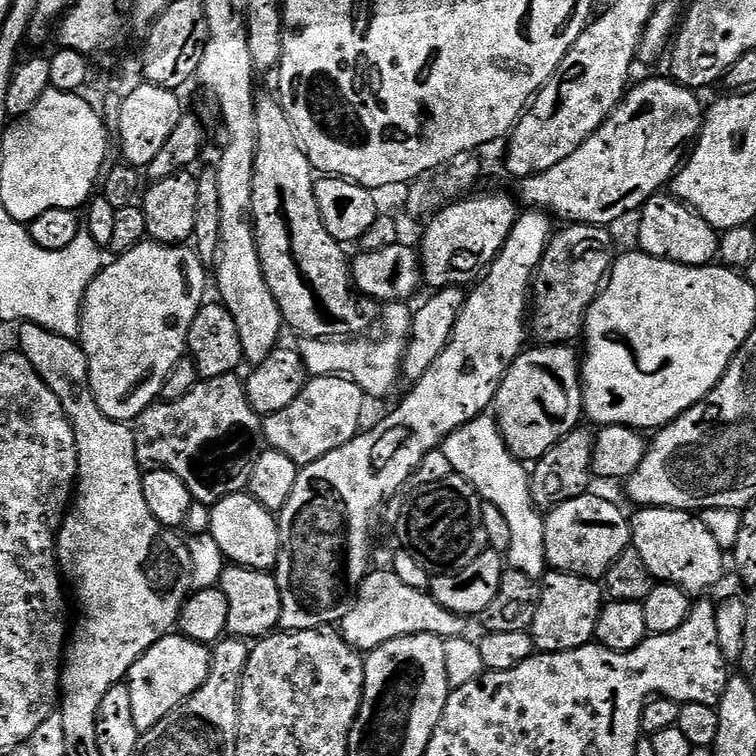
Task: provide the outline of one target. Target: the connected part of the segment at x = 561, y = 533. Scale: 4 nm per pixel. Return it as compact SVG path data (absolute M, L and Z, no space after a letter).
M585 494L562 502L544 516L546 558L549 569L572 572L576 576L602 578L608 568L631 545L632 526L629 517L612 500Z

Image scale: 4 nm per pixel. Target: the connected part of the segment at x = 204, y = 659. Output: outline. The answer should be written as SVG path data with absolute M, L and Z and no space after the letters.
M182 634L162 636L150 650L134 662L126 683L130 690L130 703L134 709L134 726L141 734L149 732L162 718L166 718L184 700L190 697L206 682L212 666L212 654L207 644L199 644Z

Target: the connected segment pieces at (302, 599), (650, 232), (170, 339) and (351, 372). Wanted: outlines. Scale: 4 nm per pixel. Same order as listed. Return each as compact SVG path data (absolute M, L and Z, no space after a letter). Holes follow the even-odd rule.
M524 210L516 217L516 225L514 230L510 230L510 238L506 238L506 242L502 246L502 250L496 256L487 272L484 273L482 279L467 293L462 310L458 314L458 322L454 326L454 330L450 334L450 342L446 346L446 350L442 350L442 354L434 362L434 366L430 370L426 370L426 374L422 374L420 380L415 381L411 385L412 388L408 392L408 397L389 414L385 420L380 420L372 429L361 431L360 435L355 436L350 442L346 442L346 446L338 446L338 450L330 450L330 454L326 454L322 458L318 458L318 462L313 464L305 464L300 468L298 478L294 482L294 490L290 490L290 498L286 498L286 506L280 509L278 513L278 523L280 525L280 557L276 559L276 567L274 575L278 582L278 590L280 591L280 628L289 632L297 632L298 630L314 630L315 628L327 628L329 626L339 625L341 620L346 618L346 614L350 614L350 610L356 601L356 592L360 588L360 583L370 571L368 565L368 555L372 552L372 519L376 516L376 511L383 506L384 500L388 500L416 471L420 468L420 463L431 454L432 451L439 449L443 445L445 438L454 430L458 430L466 422L470 422L476 416L485 415L493 407L496 399L496 391L500 385L500 379L506 374L506 370L520 357L520 353L525 351L526 343L524 344L524 335L527 337L530 332L530 297L532 294L532 281L536 275L536 268L539 267L544 257L544 251L548 248L548 242L554 235L554 227L550 221L549 213L539 210Z
M657 194L648 199L638 213L640 229L636 232L639 251L654 258L678 262L682 266L703 268L717 259L721 233L706 222L700 213L671 194ZM713 259L713 260L712 260Z
M145 242L134 246L134 250L130 250L126 254L115 257L111 261L113 264L105 263L100 269L100 273L94 278L94 282L90 282L90 286L84 295L84 307L80 309L80 345L84 348L84 353L88 359L88 369L90 370L90 386L94 390L94 398L98 402L98 406L102 410L102 414L106 414L106 418L118 420L121 422L135 421L137 416L145 412L149 406L157 403L158 397L164 391L164 383L170 374L170 370L174 370L174 366L179 362L188 347L188 335L190 334L190 326L194 322L194 318L198 314L198 310L205 303L204 287L210 284L210 276L206 273L206 265L200 261L200 255L192 246L181 246L178 244L157 244L155 242Z
M401 302L399 304L389 304L383 309L382 312L382 324L384 320L384 332L385 336L381 340L368 340L369 338L308 338L303 341L304 345L299 345L298 351L301 358L304 359L304 365L308 368L309 373L312 376L345 376L348 380L353 380L356 384L360 385L365 397L372 398L372 396L388 396L396 388L396 383L401 383L402 369L404 367L404 350L406 347L406 341L408 339L408 333L410 331L410 308L407 303Z

